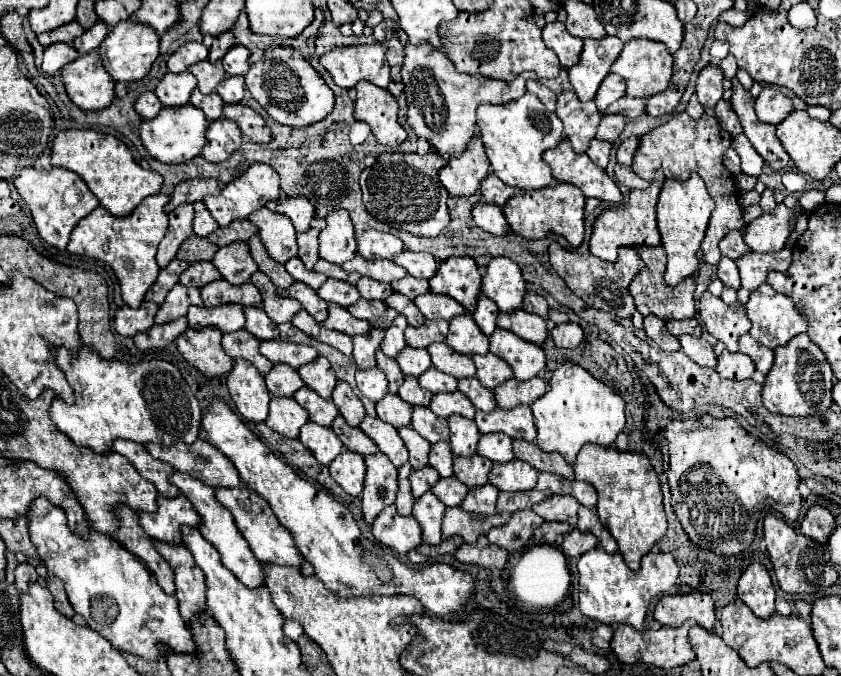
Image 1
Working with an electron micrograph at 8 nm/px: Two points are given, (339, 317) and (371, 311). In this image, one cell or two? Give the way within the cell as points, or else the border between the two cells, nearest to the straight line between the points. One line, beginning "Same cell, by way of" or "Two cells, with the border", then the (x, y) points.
Two cells, with the border (347, 309), (353, 316), (355, 316), (355, 318), (367, 320), (367, 322), (370, 324), (370, 329)

